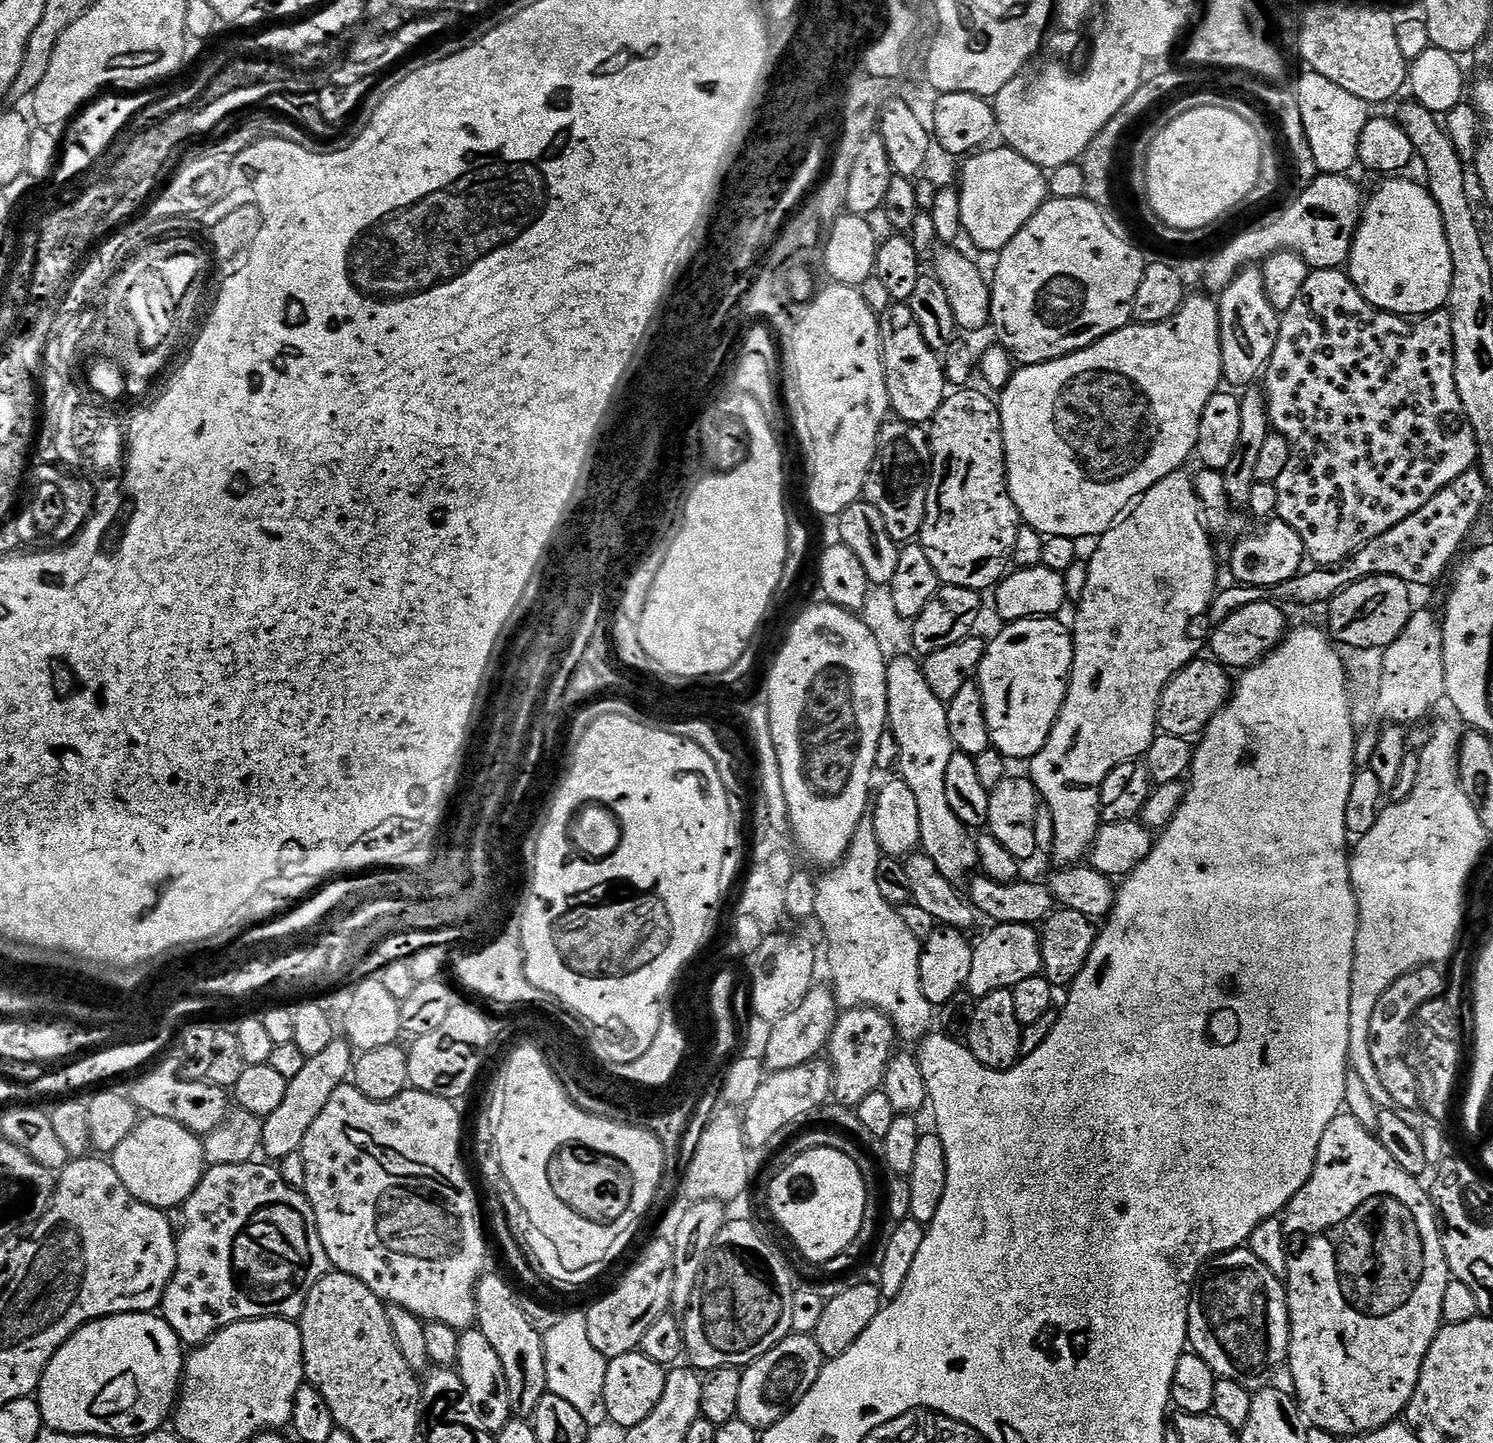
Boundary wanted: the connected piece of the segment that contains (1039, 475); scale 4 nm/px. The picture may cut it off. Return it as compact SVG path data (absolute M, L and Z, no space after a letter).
M1189 295L1184 304L1166 322L1138 324L1130 322L1124 328L1110 333L1088 348L1051 360L1045 364L1025 364L1013 371L1009 382L998 396L1002 434L1004 435L1004 465L1008 471L1008 493L1020 512L1021 521L1027 527L1038 530L1041 536L1093 536L1099 538L1111 530L1154 485L1170 474L1181 471L1188 459L1193 459L1198 442L1198 426L1202 422L1202 410L1206 402L1221 387L1224 380L1222 350L1220 349L1220 310L1211 295Z

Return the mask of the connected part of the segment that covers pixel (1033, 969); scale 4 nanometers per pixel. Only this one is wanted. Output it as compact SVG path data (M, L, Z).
M998 924L992 927L989 927L989 932L981 938L980 941L975 941L973 950L972 950L972 961L970 962L970 978L968 979L966 985L966 991L972 995L973 998L979 998L990 994L994 990L1002 990L1003 988L1012 989L1014 986L1018 986L1018 982L1022 982L1025 978L1034 978L1035 976L1041 975L1044 963L1042 962L1042 952L1040 950L1040 932L1037 931L1035 927L1031 924Z

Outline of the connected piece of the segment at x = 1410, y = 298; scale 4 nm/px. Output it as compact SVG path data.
M1384 178L1372 197L1367 197L1360 214L1360 225L1352 238L1346 271L1354 286L1376 308L1391 312L1394 316L1423 318L1441 311L1447 305L1452 281L1450 242L1446 242L1446 230L1442 214L1423 183L1415 184L1404 178Z

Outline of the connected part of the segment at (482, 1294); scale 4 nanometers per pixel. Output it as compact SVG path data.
M491 1272L483 1274L476 1286L476 1321L504 1367L513 1415L517 1419L531 1419L548 1389L543 1335L527 1321L517 1296L505 1280Z

